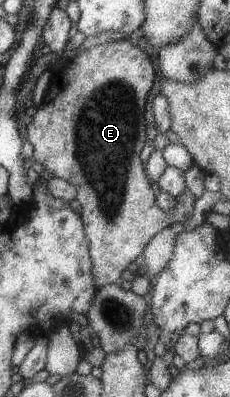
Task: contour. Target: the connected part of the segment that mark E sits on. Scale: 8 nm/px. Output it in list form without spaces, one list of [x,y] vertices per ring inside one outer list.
[[[116,37],[111,41],[104,42],[98,46],[90,46],[88,48],[78,47],[75,51],[67,53],[68,59],[64,62],[64,66],[60,70],[50,69],[50,82],[48,84],[47,92],[42,98],[42,103],[38,106],[36,114],[32,116],[32,120],[26,126],[26,134],[24,140],[28,141],[32,146],[32,159],[38,164],[42,164],[43,170],[48,170],[54,177],[64,180],[68,185],[74,188],[74,200],[80,205],[80,222],[84,232],[84,238],[88,242],[88,256],[90,258],[90,274],[92,274],[95,288],[104,286],[104,284],[119,283],[120,275],[126,267],[135,260],[137,256],[142,253],[146,242],[163,230],[165,227],[170,227],[173,223],[181,223],[185,215],[190,215],[193,209],[195,197],[192,196],[190,190],[184,190],[182,195],[179,195],[175,202],[174,208],[170,212],[161,210],[154,200],[153,191],[150,189],[151,182],[146,177],[146,170],[139,158],[139,153],[142,150],[145,141],[145,104],[146,97],[152,88],[154,79],[157,75],[155,64],[150,61],[146,52],[136,48],[135,44],[130,44],[127,39]]]

